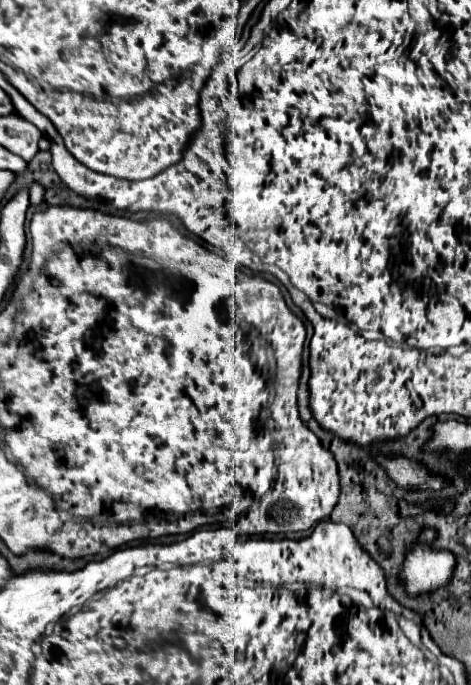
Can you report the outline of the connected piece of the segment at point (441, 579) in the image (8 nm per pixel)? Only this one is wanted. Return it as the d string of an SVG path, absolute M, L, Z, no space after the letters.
M412 547L402 567L402 581L410 595L436 591L446 585L454 571L454 555L450 551L434 551L430 547Z

